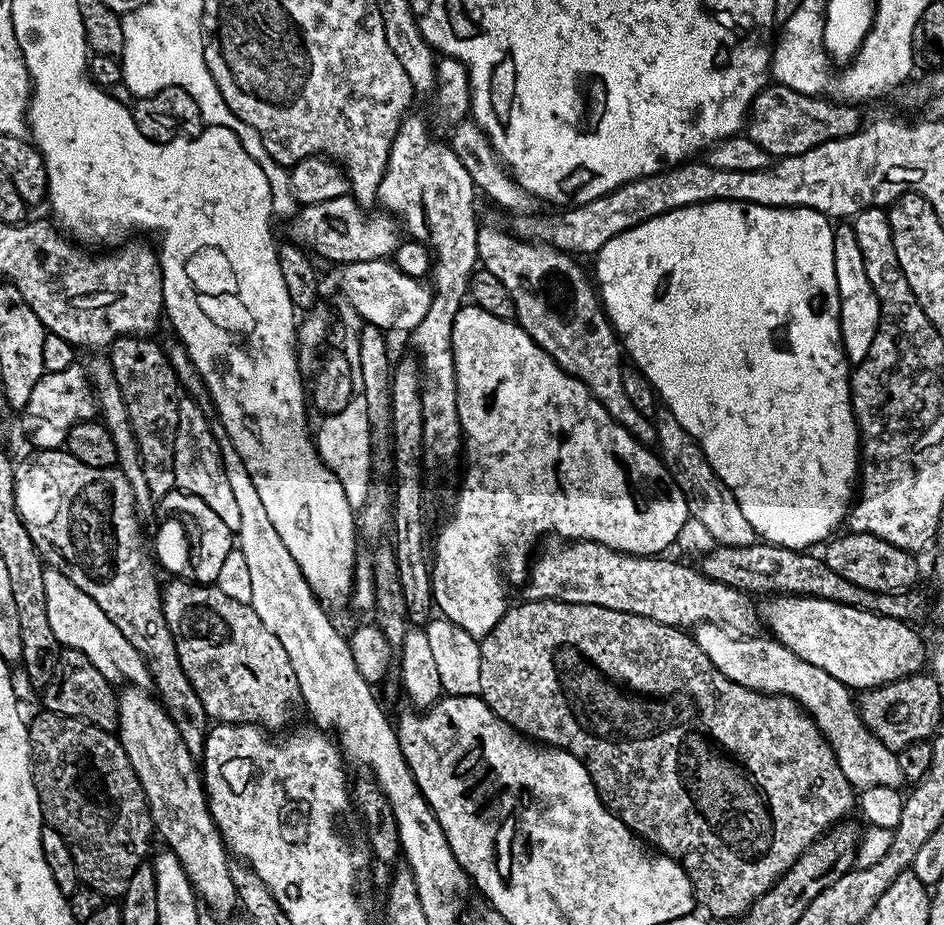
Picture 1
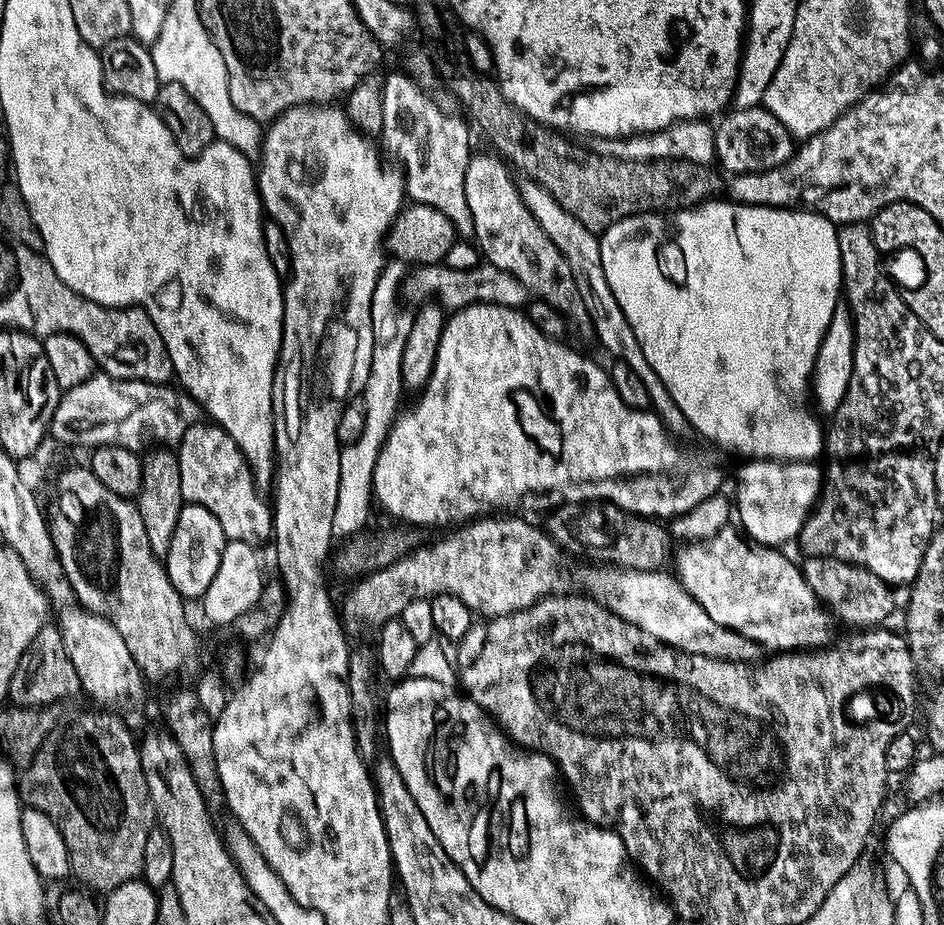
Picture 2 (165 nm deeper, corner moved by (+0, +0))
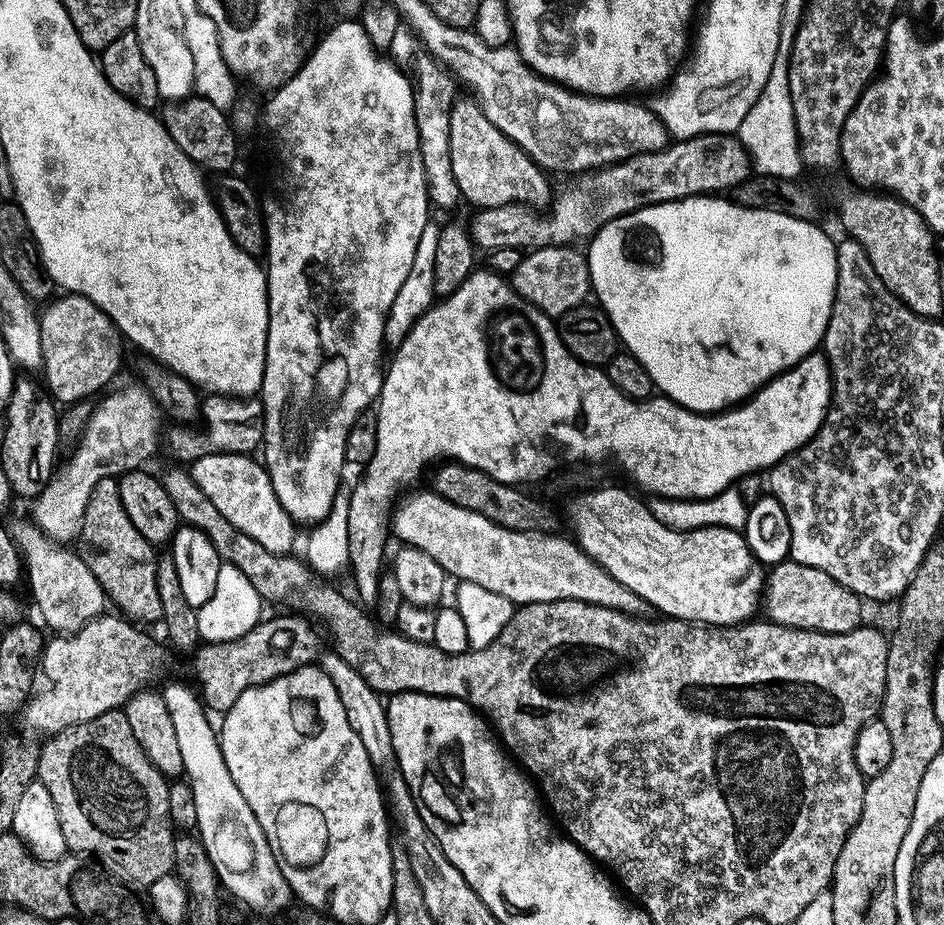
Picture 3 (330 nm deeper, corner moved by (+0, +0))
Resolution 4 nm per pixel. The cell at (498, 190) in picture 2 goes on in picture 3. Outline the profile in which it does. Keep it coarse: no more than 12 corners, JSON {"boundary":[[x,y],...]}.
{"boundary":[[450,110],[450,170],[477,209],[547,205],[544,169],[482,114]]}

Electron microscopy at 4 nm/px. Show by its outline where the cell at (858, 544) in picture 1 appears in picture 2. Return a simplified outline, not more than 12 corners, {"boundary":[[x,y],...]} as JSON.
{"boundary":[[833,556],[802,571],[837,621],[883,625],[893,589],[878,574]]}

